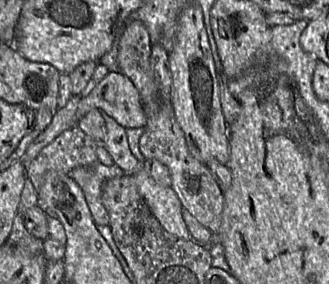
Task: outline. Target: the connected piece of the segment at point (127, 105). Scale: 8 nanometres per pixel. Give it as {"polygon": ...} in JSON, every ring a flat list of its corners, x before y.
{"polygon":[[109,72,87,96,82,97,77,119,93,109,106,112,125,129,146,126,147,117,139,92,121,72]]}

